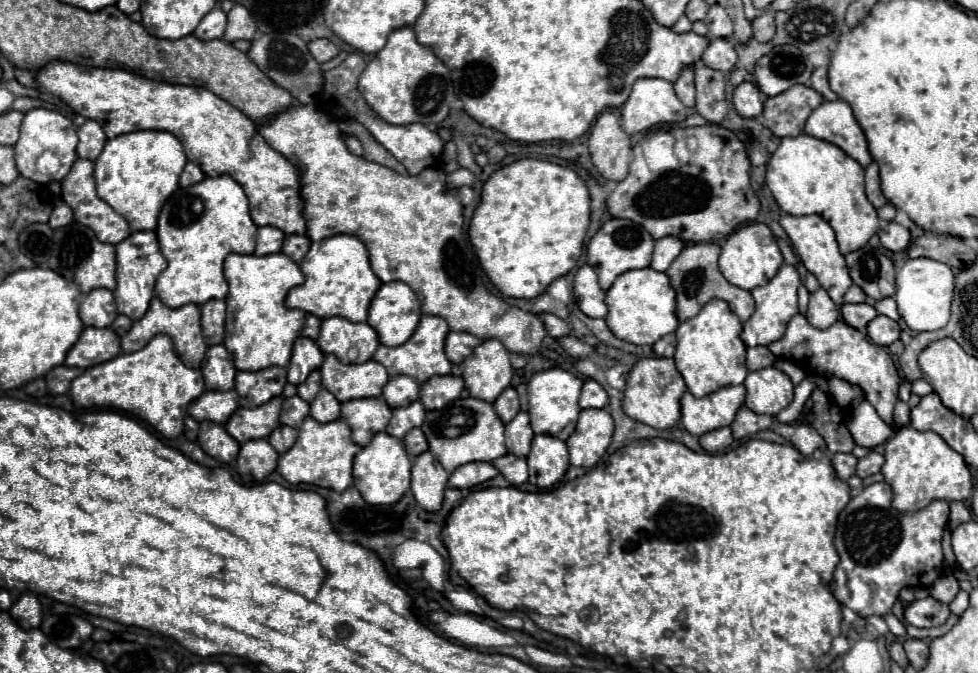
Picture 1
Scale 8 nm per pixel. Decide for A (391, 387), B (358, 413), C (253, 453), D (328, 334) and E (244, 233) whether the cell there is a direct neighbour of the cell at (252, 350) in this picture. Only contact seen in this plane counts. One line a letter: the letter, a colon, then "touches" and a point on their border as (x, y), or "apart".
A: apart
B: apart
C: apart
D: apart
E: touches (223, 271)

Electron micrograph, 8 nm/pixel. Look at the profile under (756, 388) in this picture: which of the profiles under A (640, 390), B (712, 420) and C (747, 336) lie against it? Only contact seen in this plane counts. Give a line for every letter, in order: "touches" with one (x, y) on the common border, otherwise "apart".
A: apart
B: touches (745, 394)
C: apart

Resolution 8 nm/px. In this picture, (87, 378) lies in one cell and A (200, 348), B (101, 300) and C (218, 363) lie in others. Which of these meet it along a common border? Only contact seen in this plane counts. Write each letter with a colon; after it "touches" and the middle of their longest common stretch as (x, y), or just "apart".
A: touches (173, 348)
B: apart
C: touches (203, 378)

